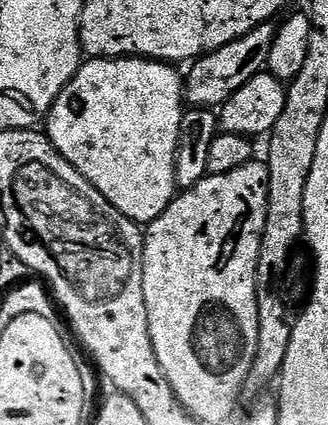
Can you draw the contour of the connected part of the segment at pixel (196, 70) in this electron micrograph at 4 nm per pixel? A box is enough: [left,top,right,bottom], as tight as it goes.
[185,24,276,106]

